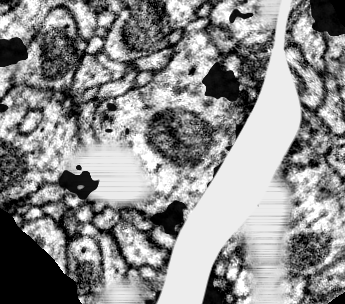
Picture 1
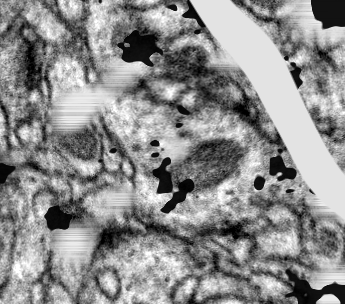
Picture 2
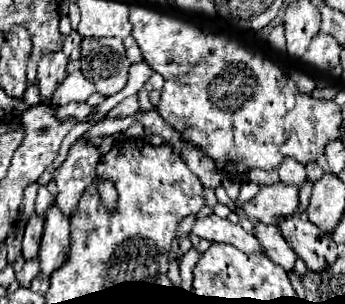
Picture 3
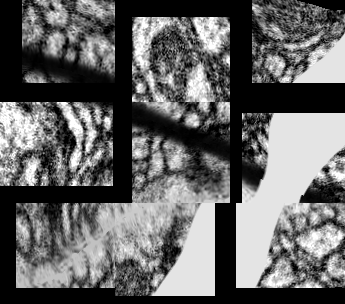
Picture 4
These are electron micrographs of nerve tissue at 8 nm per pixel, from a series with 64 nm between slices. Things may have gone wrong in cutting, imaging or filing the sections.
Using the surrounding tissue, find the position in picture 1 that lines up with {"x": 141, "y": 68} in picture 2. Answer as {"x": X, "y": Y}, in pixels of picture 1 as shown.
{"x": 247, "y": 46}

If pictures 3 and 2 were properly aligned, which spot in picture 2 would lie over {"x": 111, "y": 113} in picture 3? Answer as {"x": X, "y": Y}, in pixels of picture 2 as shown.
{"x": 98, "y": 199}

